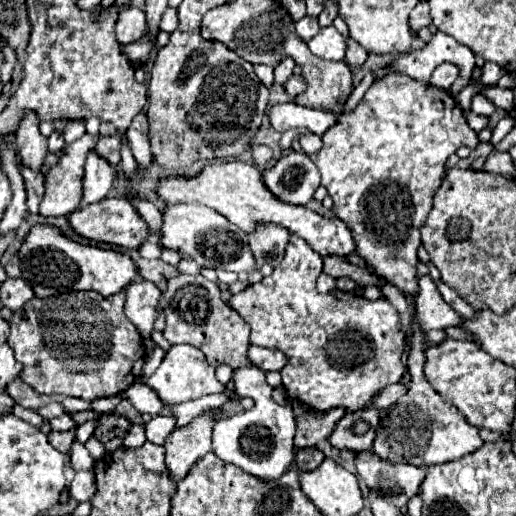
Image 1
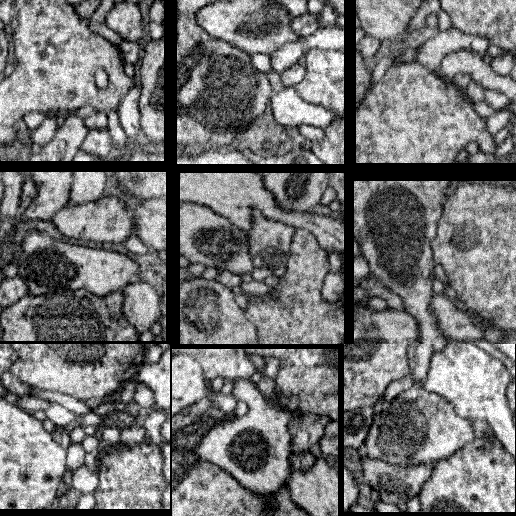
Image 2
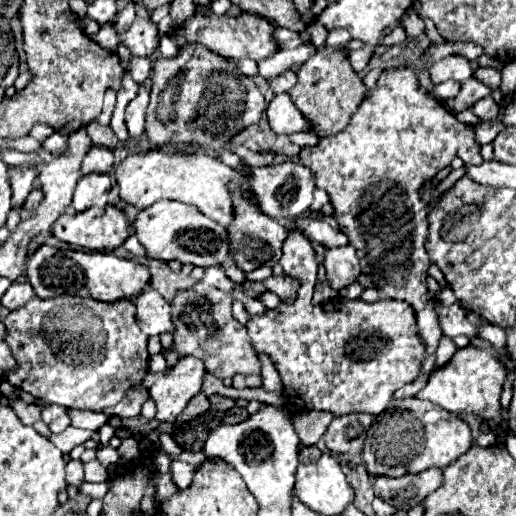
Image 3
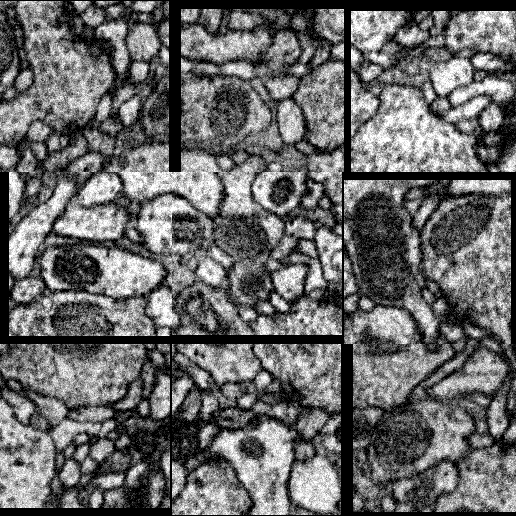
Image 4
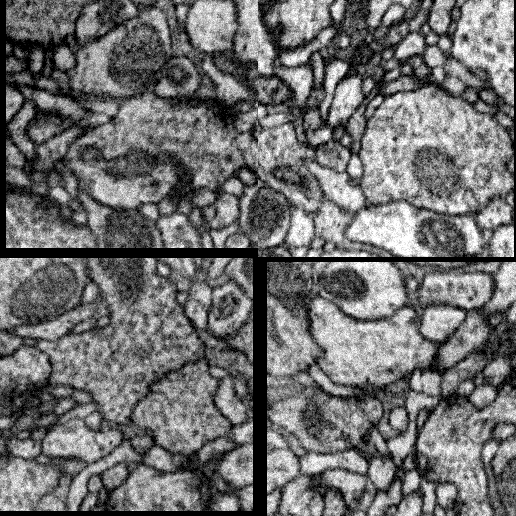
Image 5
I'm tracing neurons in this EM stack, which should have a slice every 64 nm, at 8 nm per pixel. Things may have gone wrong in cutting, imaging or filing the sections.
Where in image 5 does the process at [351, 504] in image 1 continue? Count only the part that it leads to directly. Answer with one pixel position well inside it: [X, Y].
[210, 24]

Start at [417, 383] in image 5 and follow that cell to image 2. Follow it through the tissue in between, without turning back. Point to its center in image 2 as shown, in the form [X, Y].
[98, 121]

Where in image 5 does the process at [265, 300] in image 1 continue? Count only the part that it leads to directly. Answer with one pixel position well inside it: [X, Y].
[124, 163]

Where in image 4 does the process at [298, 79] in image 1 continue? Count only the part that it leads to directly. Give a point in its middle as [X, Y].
[281, 88]

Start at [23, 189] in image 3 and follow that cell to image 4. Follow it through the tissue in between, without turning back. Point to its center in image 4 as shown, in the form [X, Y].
[27, 167]

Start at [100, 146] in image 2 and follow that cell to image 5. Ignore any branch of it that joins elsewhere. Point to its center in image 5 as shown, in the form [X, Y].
[471, 335]

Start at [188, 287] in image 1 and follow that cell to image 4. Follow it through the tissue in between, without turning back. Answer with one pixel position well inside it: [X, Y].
[230, 363]

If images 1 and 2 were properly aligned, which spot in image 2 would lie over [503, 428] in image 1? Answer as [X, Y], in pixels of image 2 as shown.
[501, 423]

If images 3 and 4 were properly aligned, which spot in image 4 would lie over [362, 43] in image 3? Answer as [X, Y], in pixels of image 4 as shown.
[369, 53]

